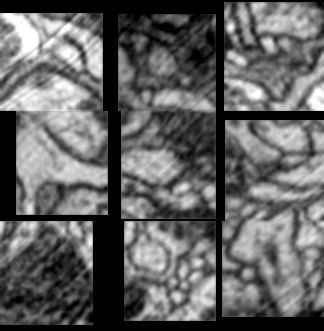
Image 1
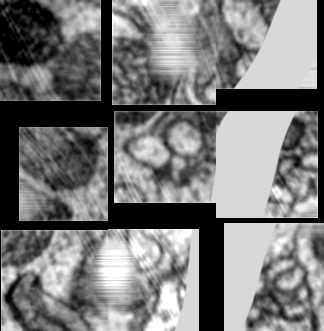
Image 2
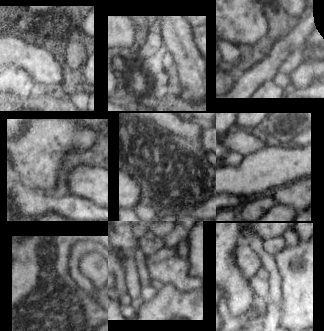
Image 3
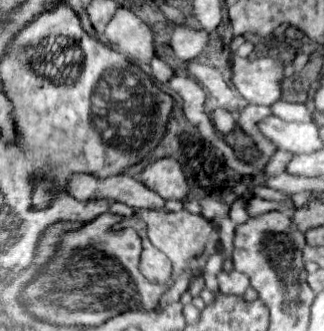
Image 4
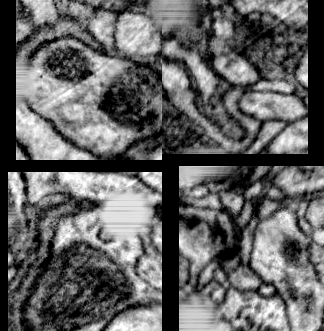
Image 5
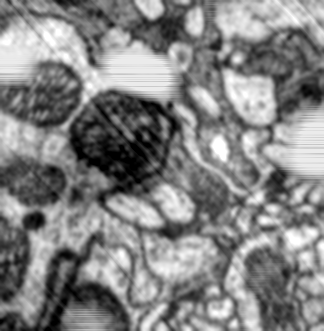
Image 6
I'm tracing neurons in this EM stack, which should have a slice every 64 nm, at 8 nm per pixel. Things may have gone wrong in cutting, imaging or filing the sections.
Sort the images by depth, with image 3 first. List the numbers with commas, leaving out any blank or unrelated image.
3, 1, 5, 4, 6, 2

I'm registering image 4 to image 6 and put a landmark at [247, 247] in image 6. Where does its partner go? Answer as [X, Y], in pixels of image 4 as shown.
[254, 228]

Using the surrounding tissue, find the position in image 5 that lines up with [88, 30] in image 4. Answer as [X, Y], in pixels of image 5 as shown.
[98, 40]

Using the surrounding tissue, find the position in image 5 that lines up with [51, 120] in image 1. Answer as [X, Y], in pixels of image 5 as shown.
[65, 115]

